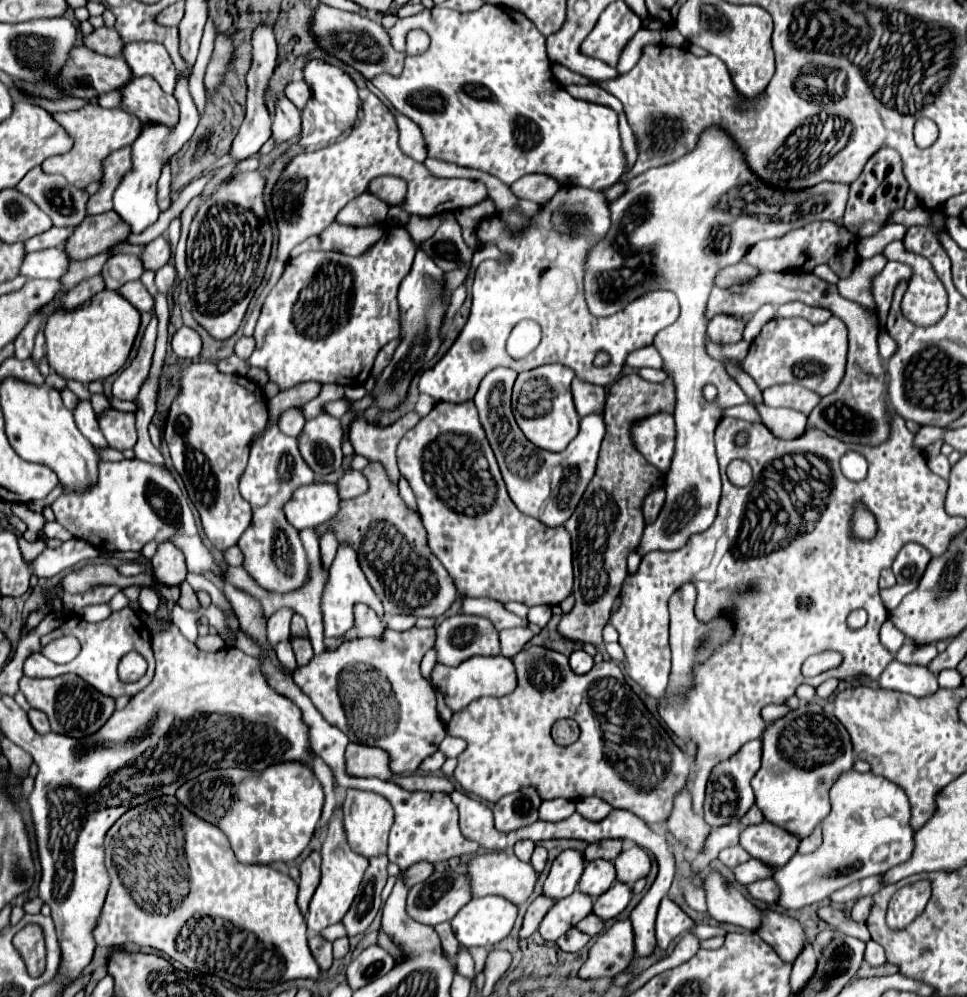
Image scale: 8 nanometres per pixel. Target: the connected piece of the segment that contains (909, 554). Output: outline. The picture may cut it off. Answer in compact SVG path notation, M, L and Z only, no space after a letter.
M908 543L902 547L898 557L892 563L892 571L896 575L896 583L908 583L908 581L920 581L924 575L924 569L930 561L930 553L918 545L918 543Z

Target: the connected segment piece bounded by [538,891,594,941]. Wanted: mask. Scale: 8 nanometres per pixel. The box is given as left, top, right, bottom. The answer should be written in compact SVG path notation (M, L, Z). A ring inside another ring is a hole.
M574 891L572 895L556 901L540 923L540 929L538 929L540 935L546 941L556 941L568 929L572 929L578 921L582 921L586 915L590 915L592 905L594 905L592 897L584 895L582 891Z

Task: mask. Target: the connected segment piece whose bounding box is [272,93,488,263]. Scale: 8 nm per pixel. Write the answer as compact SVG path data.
M372 93L368 97L363 97L361 104L363 101L361 110L364 114L359 110L352 129L344 131L338 139L334 139L336 143L330 141L320 147L303 147L303 152L310 153L300 153L292 157L284 167L280 179L276 181L272 189L272 207L278 223L276 261L286 263L290 251L298 243L324 231L328 223L336 219L338 211L354 197L368 191L370 181L380 175L394 175L404 179L408 191L402 209L406 213L414 213L422 217L430 217L444 211L460 211L464 207L478 205L488 199L488 191L480 181L470 181L470 179L452 181L452 179L436 179L428 175L428 169L422 163L412 161L400 151L396 119L386 109L386 105Z

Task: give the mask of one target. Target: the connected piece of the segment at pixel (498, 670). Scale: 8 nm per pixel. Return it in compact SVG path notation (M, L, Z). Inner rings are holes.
M502 655L470 657L462 665L450 667L448 671L452 671L452 675L446 679L446 685L442 687L442 691L446 695L446 703L448 703L448 707L452 707L452 711L464 709L470 701L474 701L478 697L504 697L516 689L516 667L508 657L502 657Z

